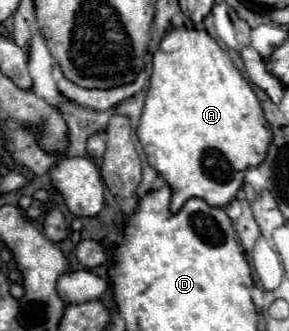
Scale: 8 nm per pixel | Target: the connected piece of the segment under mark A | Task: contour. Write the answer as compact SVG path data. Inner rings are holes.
M171 27L153 53L153 73L137 127L147 161L171 187L171 211L179 211L191 197L205 199L211 207L225 207L243 183L243 171L259 165L271 143L271 127L257 95L237 71L229 55L203 29Z

